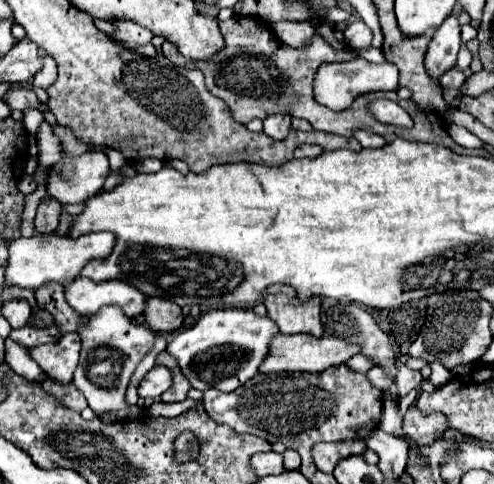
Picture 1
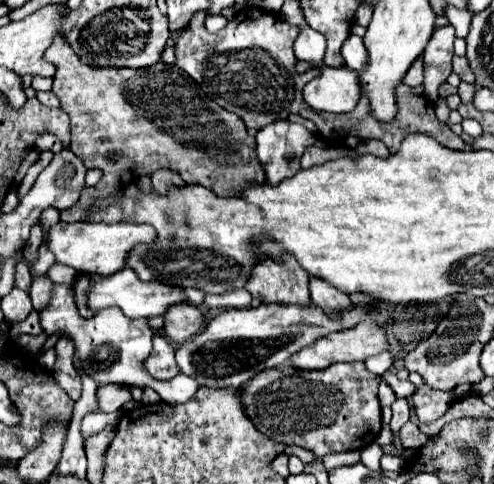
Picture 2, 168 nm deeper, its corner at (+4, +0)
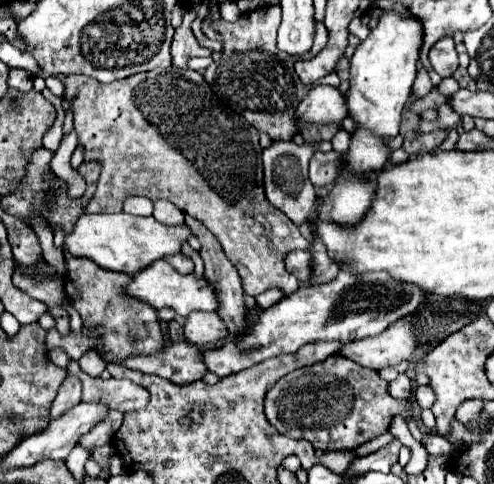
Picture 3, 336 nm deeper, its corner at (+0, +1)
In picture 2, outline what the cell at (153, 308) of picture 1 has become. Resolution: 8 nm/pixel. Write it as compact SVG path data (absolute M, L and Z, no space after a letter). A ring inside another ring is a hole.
M176 304L172 306L166 314L166 324L164 324L164 334L176 344L176 342L186 342L188 338L196 336L196 332L202 330L204 326L204 314L198 306L192 304Z

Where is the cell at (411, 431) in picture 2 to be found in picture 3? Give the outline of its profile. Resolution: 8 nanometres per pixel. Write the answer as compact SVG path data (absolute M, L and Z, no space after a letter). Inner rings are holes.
M428 435L428 439L426 439L426 451L430 455L450 455L454 451L454 445L448 439L444 439L444 437Z

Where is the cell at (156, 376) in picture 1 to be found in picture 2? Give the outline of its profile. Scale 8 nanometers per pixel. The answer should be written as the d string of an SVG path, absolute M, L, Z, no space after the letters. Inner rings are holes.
M108 384L108 386L98 386L96 398L98 398L98 412L110 414L110 412L120 410L132 396L130 396L128 386Z

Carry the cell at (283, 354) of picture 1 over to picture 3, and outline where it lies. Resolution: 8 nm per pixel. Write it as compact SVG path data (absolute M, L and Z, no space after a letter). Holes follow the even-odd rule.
M398 319L388 329L384 329L374 337L342 343L338 355L348 357L350 361L362 367L382 369L410 359L414 347L416 347L416 339L410 333L408 323Z

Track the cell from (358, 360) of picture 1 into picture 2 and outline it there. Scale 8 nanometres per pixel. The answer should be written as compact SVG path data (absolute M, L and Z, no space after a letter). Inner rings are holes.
M384 352L366 360L366 368L376 376L382 376L384 372L392 370L392 364L394 364L394 356L390 352Z

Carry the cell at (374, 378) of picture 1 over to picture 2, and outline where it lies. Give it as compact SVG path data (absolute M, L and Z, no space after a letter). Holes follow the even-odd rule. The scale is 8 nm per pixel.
M386 372L382 378L384 378L384 382L388 382L392 386L392 390L396 392L398 398L410 398L416 392L416 386L410 380L398 380L396 374L392 374L392 372Z

